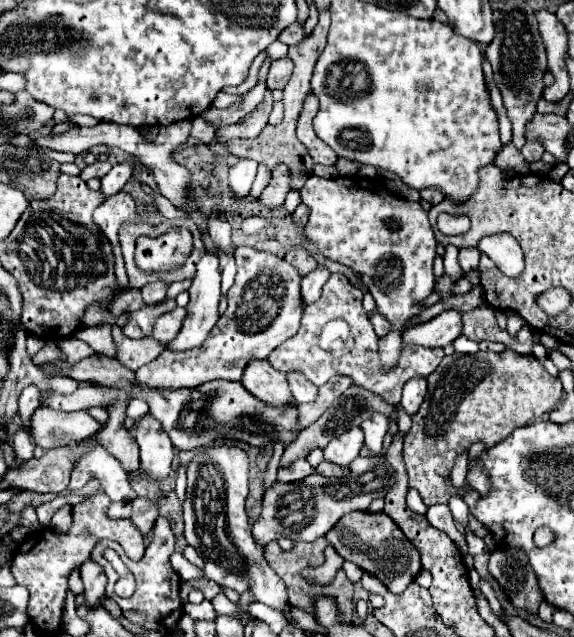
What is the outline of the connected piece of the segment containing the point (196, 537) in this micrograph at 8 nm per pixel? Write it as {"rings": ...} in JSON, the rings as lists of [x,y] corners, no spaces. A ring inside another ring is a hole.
{"rings":[[[238,446],[198,448],[188,464],[188,488],[184,502],[184,538],[204,560],[206,578],[238,594],[250,592],[258,602],[284,612],[286,586],[264,558],[264,548],[252,536],[246,516],[248,456]]]}

